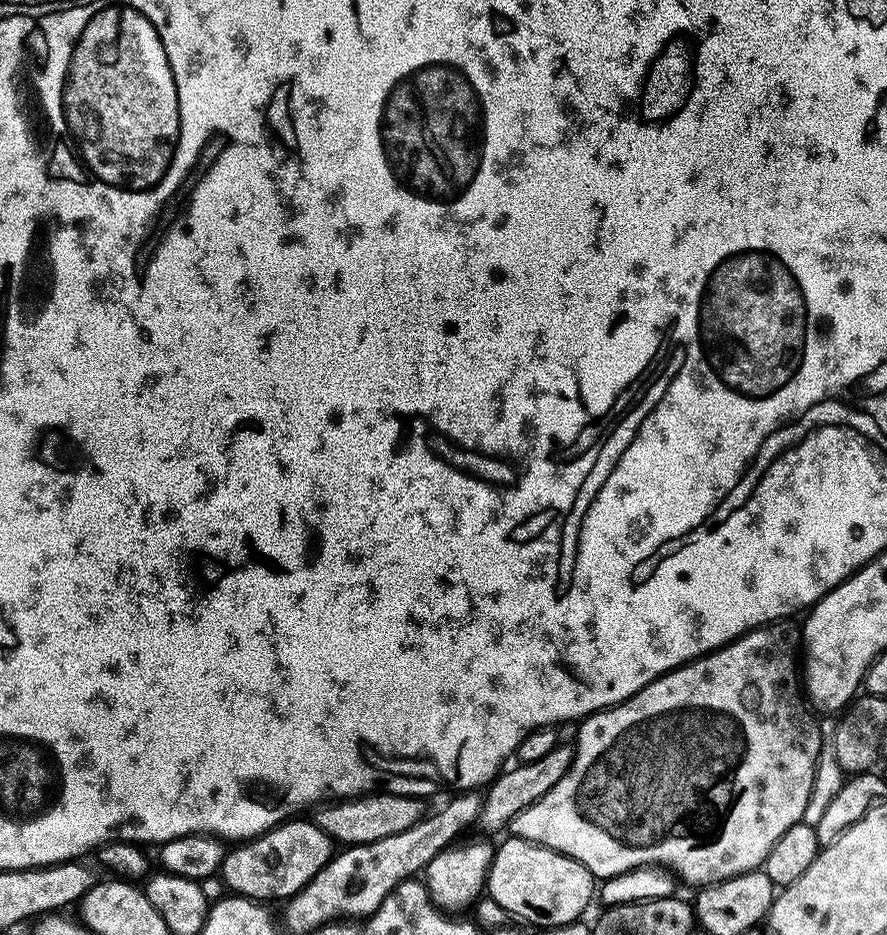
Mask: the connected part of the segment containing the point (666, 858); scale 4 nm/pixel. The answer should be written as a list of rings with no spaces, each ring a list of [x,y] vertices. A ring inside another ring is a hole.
[[[785,618],[758,628],[755,632],[747,632],[732,644],[646,685],[637,696],[631,696],[624,704],[617,704],[615,708],[588,717],[579,725],[580,741],[574,744],[572,769],[538,803],[513,818],[511,835],[517,840],[540,844],[582,862],[582,866],[594,873],[600,882],[630,874],[639,868],[663,868],[688,884],[711,886],[733,880],[742,874],[761,871],[770,858],[770,850],[778,846],[782,834],[804,823],[806,806],[810,806],[810,798],[814,794],[816,767],[824,741],[820,736],[820,724],[815,720],[817,717],[802,691],[802,672],[798,667],[798,657],[802,652],[802,628],[799,623],[792,623],[796,622]]]

